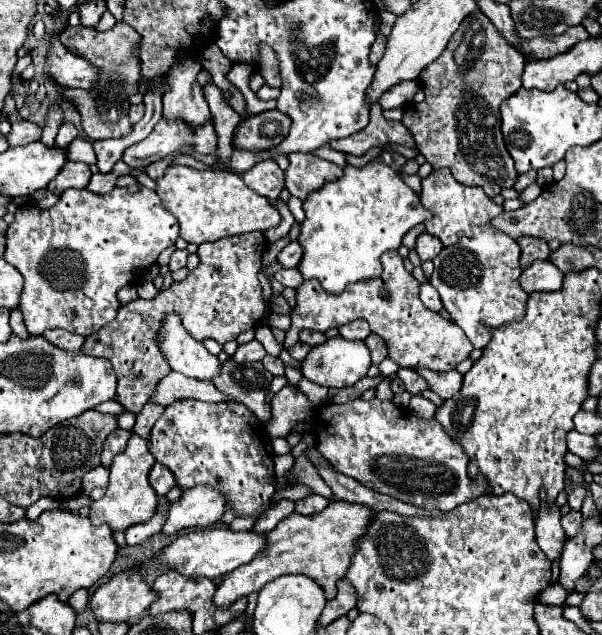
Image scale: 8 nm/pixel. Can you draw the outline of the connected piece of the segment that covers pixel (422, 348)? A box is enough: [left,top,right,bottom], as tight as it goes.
[284,252,474,372]

